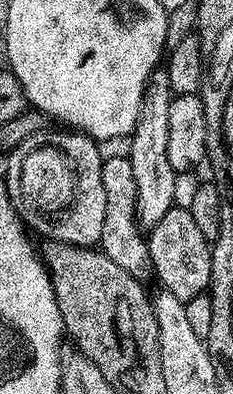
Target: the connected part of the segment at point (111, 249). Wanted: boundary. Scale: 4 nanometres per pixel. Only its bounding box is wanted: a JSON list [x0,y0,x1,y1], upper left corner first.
[98,154,152,280]

